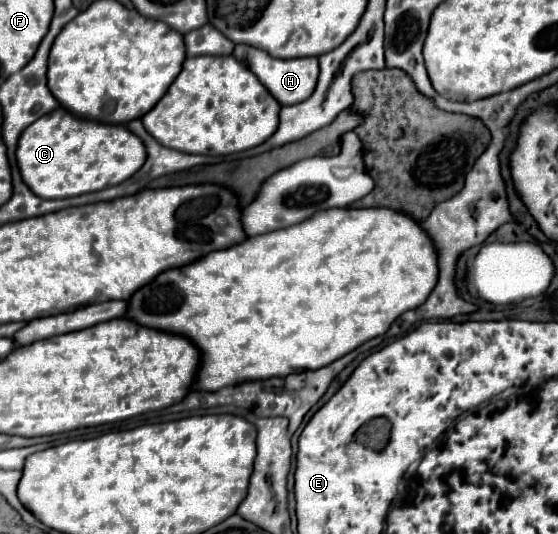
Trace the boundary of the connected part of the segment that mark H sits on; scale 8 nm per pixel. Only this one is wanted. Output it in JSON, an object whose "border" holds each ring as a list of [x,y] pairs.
{"border":[[[237,45],[233,55],[243,61],[245,65],[249,65],[249,69],[259,77],[259,81],[269,89],[269,93],[281,103],[281,105],[293,105],[293,103],[301,103],[303,99],[307,99],[313,93],[313,87],[317,83],[317,75],[319,75],[319,61],[317,57],[297,57],[297,59],[277,59],[271,57],[267,51],[257,49],[257,47],[249,47],[249,45]]]}

